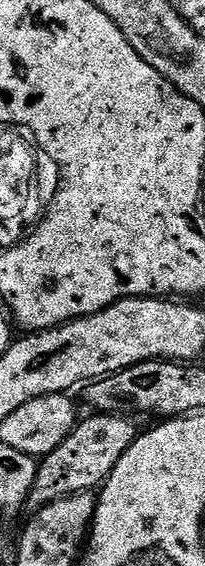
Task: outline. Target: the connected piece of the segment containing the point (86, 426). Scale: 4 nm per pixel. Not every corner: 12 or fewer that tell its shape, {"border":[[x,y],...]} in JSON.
{"border":[[88,414],[36,465],[27,507],[99,489],[137,443],[128,414]]}

